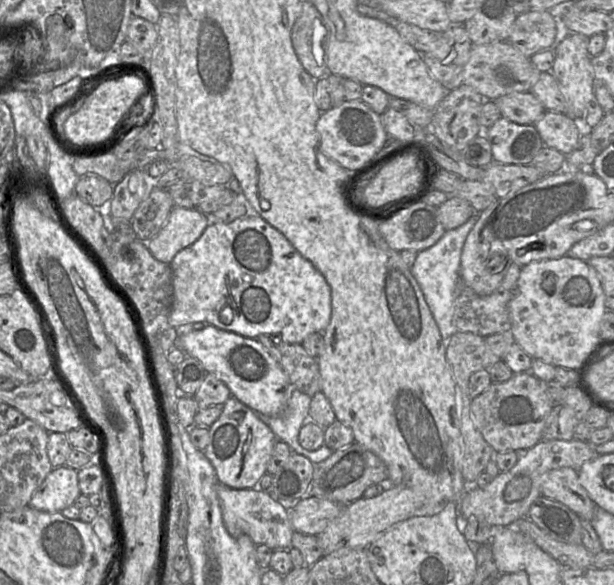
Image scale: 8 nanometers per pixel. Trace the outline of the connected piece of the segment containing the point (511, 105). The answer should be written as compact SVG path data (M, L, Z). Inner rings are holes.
M513 92L494 100L501 116L516 124L534 124L545 112L540 101L530 92Z

